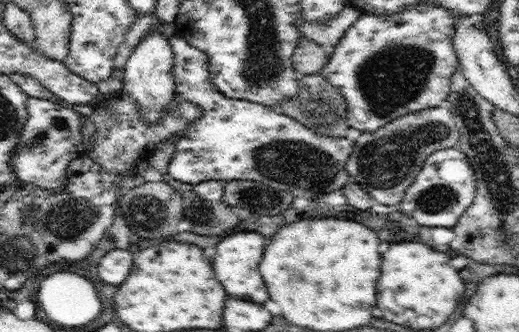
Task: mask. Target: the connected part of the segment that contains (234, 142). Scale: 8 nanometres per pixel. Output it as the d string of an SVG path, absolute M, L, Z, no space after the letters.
M174 34L169 38L174 53L173 73L175 76L175 92L182 101L194 102L202 108L203 115L196 121L189 122L185 133L176 141L173 157L167 168L168 176L191 185L204 181L243 181L264 182L268 188L288 190L298 198L320 198L334 190L342 190L348 182L346 163L353 151L354 143L348 138L336 138L318 134L315 130L304 126L295 118L290 118L276 108L264 106L257 102L225 97L217 86L212 84L209 75L208 55L188 44L184 38Z

